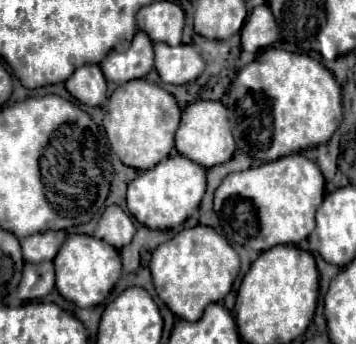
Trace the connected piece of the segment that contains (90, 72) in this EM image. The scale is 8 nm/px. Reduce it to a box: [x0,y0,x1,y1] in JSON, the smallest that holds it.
[65,65,107,105]

